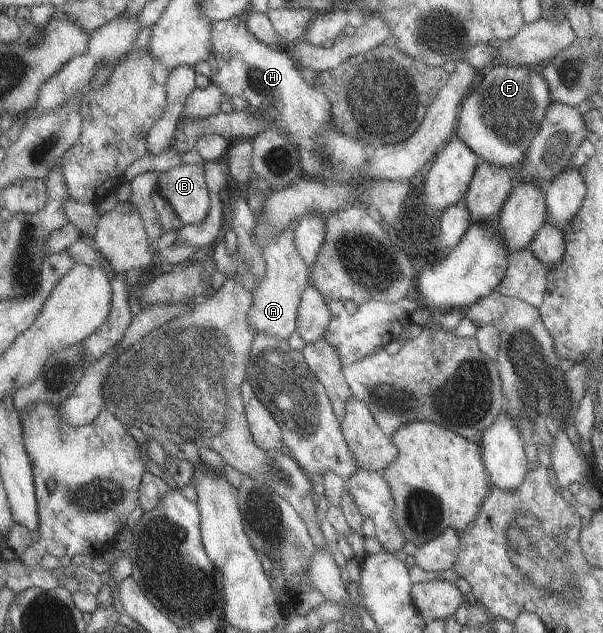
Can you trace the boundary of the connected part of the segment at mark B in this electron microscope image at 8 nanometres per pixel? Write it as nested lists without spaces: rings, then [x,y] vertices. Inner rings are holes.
[[[181,163],[157,175],[154,191],[168,200],[183,225],[198,225],[206,220],[212,200],[203,165]]]

